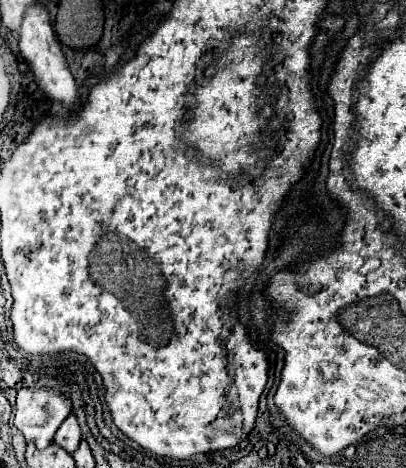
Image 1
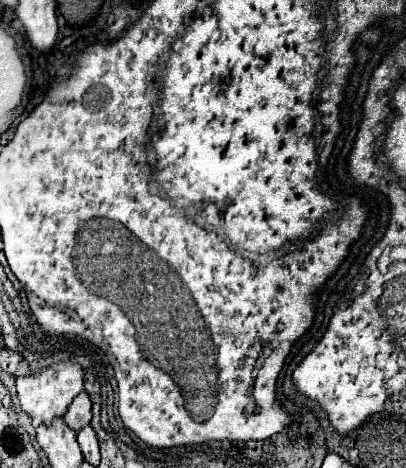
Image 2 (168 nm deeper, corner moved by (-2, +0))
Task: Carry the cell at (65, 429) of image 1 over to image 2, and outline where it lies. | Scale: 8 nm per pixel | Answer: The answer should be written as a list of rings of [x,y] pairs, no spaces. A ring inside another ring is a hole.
[[[85,390],[79,396],[75,396],[73,404],[69,404],[63,418],[67,424],[71,424],[69,428],[73,428],[73,430],[81,430],[85,424],[91,422],[91,400]]]

